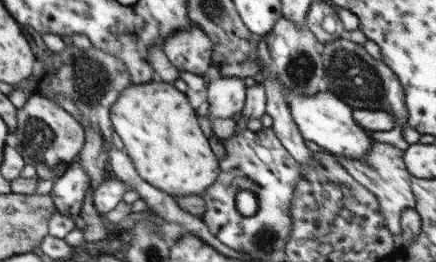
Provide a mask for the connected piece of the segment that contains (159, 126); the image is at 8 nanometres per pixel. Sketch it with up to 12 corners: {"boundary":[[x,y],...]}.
{"boundary":[[174,84],[124,89],[109,110],[138,175],[201,196],[219,161]]}

